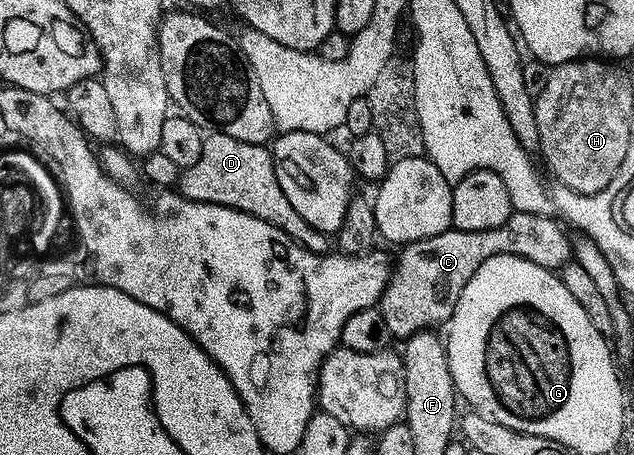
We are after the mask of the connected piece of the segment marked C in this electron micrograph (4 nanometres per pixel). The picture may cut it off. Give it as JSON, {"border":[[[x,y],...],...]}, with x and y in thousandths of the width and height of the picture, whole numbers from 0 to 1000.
{"border":[[[811,464],[793,495],[768,508],[722,508],[710,503],[678,525],[642,534],[631,545],[632,563],[623,569],[620,602],[601,648],[598,681],[610,705],[615,738],[637,749],[647,736],[672,723],[689,723],[707,712],[718,688],[730,626],[743,618],[749,591],[782,560],[825,565],[844,582],[877,598],[901,569],[899,510],[871,470]]]}

